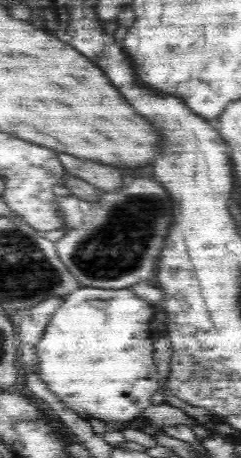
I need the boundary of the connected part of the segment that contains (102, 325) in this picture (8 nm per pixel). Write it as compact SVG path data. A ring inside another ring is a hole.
M89 286L75 290L52 314L51 324L37 346L41 380L47 382L51 392L79 414L91 414L117 426L125 426L127 422L141 418L143 412L152 406L151 396L159 389L158 368L153 360L159 330L153 309L152 304L135 296L129 288L113 290Z

